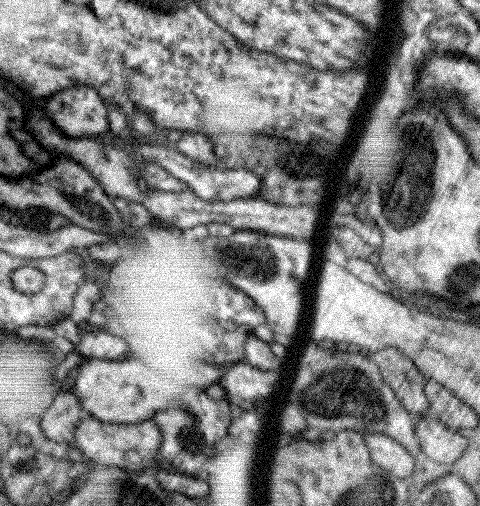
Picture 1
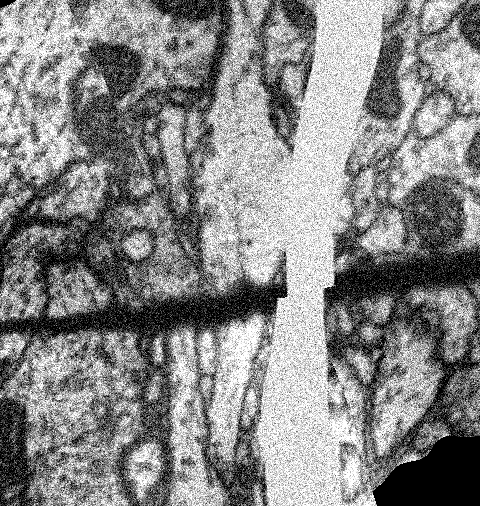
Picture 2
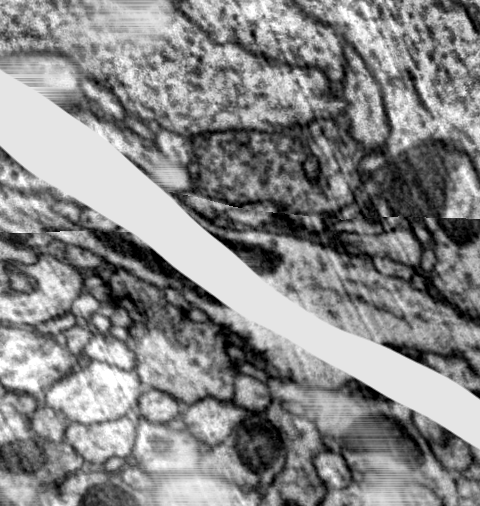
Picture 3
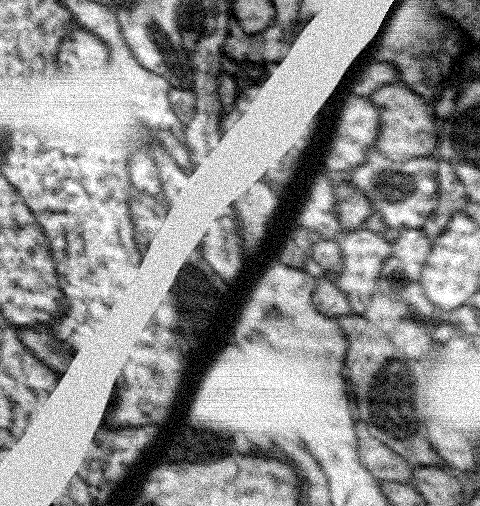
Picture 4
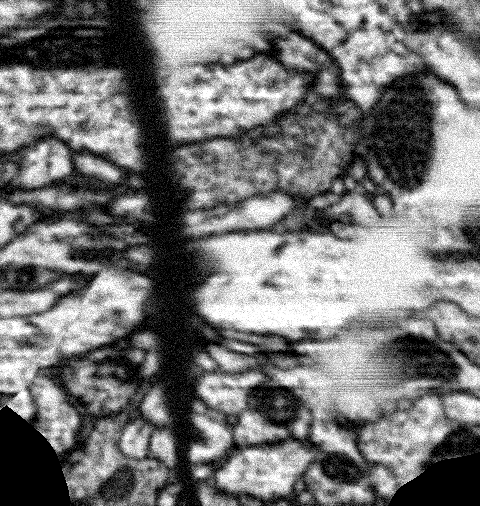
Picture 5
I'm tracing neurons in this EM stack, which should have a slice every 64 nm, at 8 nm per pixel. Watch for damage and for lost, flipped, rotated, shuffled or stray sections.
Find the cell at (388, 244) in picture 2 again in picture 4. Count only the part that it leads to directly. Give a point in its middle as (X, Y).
(327, 254)

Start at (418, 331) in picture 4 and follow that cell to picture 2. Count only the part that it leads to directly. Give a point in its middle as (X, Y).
(437, 110)

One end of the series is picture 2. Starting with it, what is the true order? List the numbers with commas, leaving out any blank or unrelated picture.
2, 3, 5, 1, 4

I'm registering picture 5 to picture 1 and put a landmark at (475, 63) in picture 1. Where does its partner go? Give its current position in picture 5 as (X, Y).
(449, 3)

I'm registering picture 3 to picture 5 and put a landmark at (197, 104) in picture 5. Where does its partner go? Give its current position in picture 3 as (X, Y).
(255, 95)

